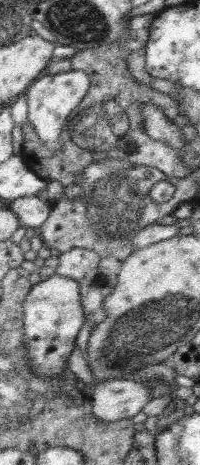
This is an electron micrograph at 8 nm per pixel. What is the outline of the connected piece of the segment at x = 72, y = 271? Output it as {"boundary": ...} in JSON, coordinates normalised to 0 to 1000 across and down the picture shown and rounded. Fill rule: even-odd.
{"boundary":[[[370,533],[360,540],[285,546],[295,574],[280,591],[395,606],[445,583],[495,576],[500,555],[445,535]]]}

